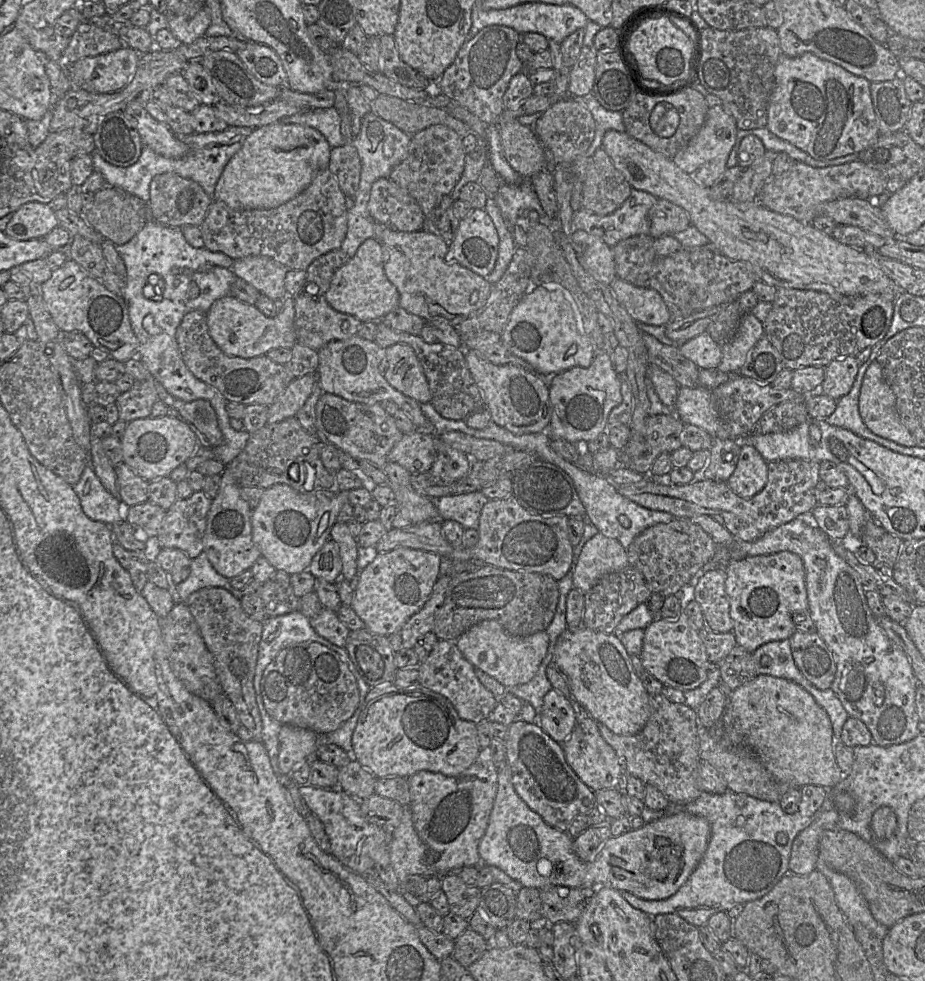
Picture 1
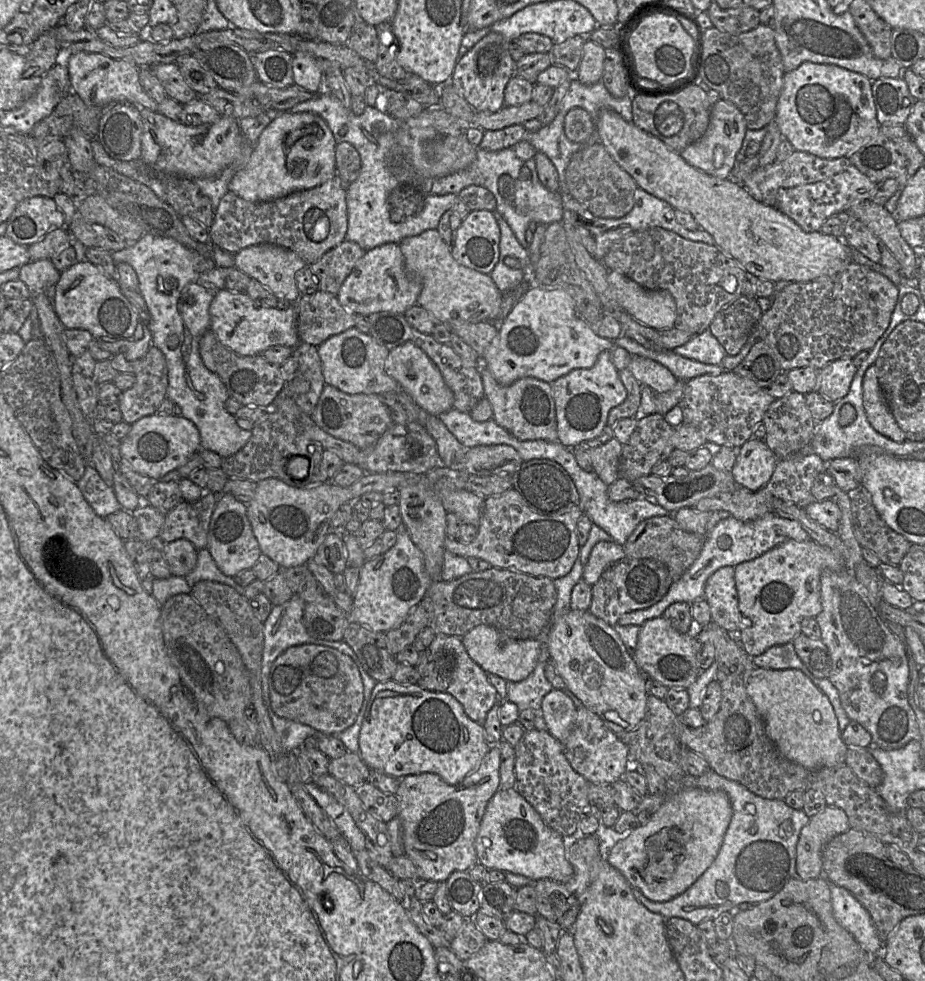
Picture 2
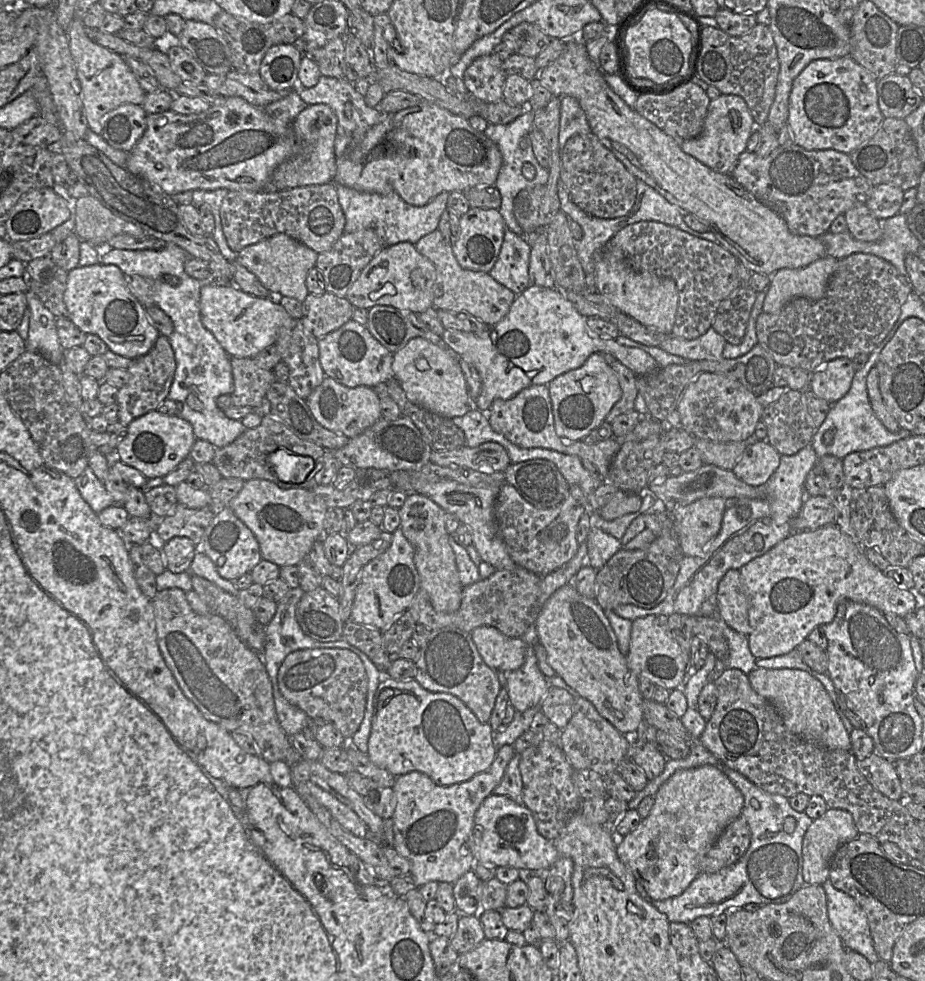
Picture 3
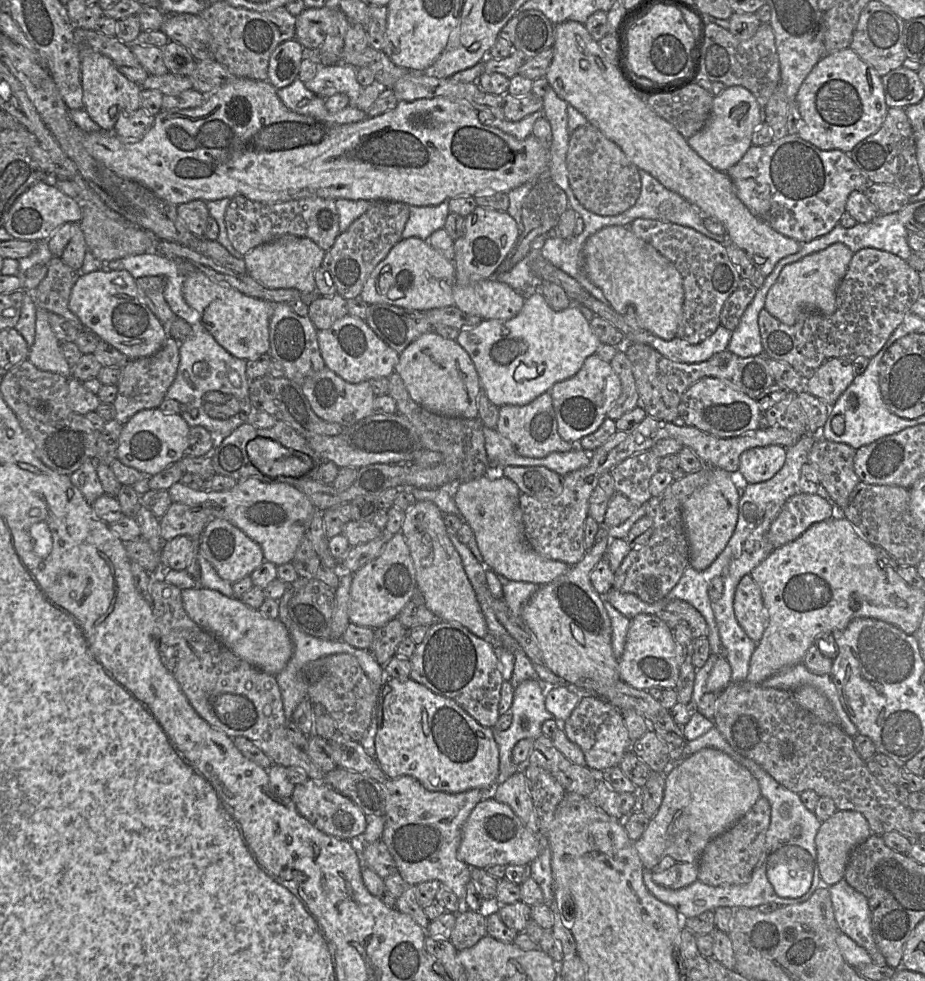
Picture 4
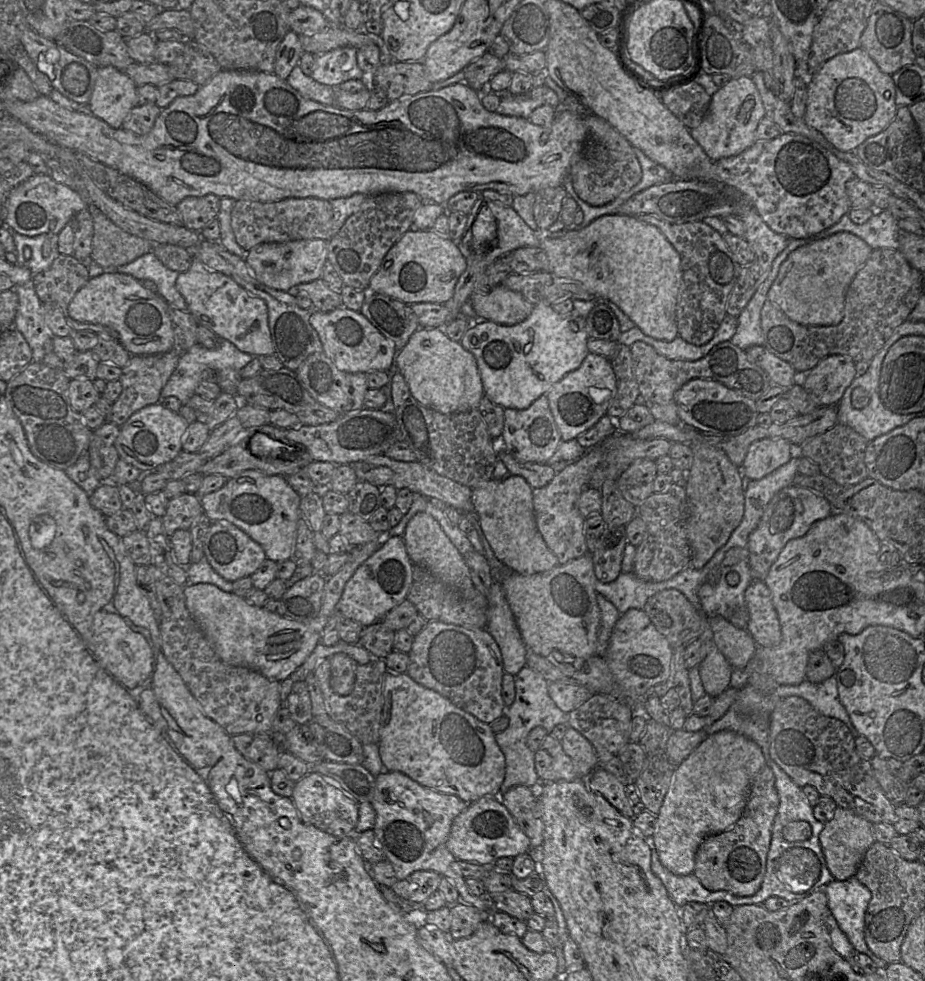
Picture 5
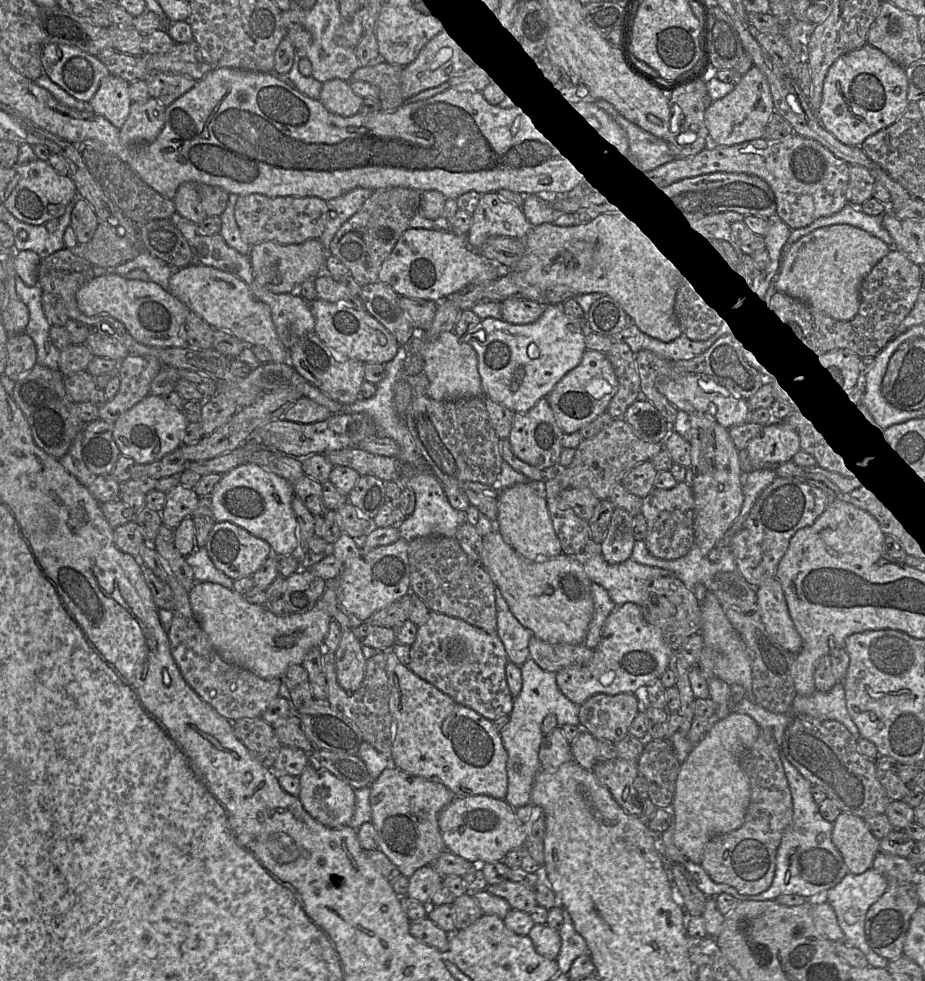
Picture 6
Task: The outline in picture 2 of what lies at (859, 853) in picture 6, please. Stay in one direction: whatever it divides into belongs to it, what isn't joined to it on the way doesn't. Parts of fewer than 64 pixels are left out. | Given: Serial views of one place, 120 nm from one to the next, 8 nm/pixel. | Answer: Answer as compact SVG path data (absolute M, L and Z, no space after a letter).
M827 807L810 818L801 830L796 847L796 873L806 881L819 877L822 870L822 852L834 837L850 829L848 816L840 808Z

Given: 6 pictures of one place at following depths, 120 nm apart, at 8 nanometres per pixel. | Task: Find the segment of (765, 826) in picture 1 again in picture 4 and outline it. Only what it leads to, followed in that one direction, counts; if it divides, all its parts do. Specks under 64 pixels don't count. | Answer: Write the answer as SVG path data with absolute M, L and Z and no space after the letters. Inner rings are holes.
M738 756L737 762L758 780L761 796L765 797L771 806L771 820L764 850L746 884L709 886L697 879L684 888L671 890L657 885L652 879L651 871L643 870L643 882L649 892L661 902L673 906L682 919L698 916L705 911L714 911L718 907L756 908L766 903L795 905L806 901L822 885L815 845L815 837L822 822L816 818L813 811L804 806L798 793L780 785L753 760ZM795 825L801 827L798 837L792 836Z

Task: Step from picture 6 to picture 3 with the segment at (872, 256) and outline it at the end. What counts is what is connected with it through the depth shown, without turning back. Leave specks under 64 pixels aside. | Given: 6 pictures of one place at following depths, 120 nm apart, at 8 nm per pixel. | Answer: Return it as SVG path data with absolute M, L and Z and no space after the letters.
M826 255L803 268L783 268L773 275L766 275L772 278L763 302L763 312L777 313L797 297L821 299L837 263L838 259Z

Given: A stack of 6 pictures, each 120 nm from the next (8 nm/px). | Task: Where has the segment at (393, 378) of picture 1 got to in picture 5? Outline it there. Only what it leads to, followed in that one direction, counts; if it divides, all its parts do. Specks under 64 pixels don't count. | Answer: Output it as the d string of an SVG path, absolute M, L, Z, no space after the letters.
M420 327L396 357L396 372L403 375L413 397L423 406L443 414L467 412L478 409L484 389L476 358L460 342L451 340L442 328Z

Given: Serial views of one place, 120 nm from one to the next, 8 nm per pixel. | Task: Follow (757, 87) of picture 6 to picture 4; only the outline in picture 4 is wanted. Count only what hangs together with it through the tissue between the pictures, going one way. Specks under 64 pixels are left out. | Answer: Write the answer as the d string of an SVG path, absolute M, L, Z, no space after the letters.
M742 86L727 87L713 97L712 109L705 126L688 138L687 142L710 166L720 172L727 172L752 146L752 135L762 123L763 108L755 96Z

